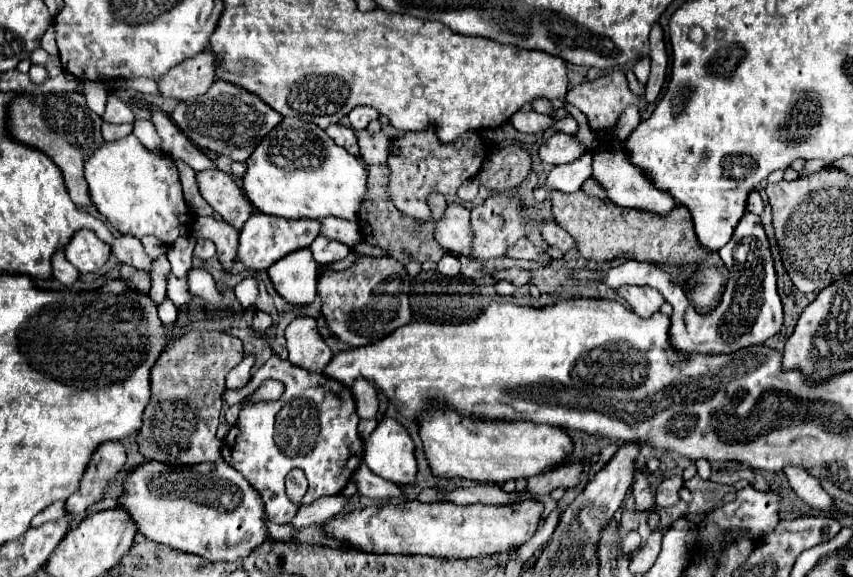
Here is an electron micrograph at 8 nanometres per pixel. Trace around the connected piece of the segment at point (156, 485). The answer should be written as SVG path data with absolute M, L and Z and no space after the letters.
M223 460L209 468L145 462L127 478L119 504L133 514L145 538L209 560L241 560L269 540L261 496Z

